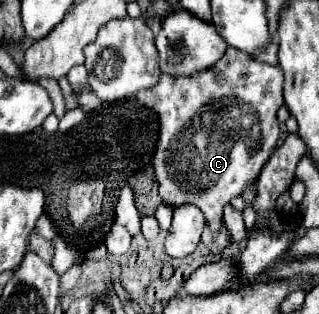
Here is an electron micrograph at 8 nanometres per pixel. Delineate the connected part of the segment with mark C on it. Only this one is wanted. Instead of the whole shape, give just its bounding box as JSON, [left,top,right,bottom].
[137,48,285,234]

